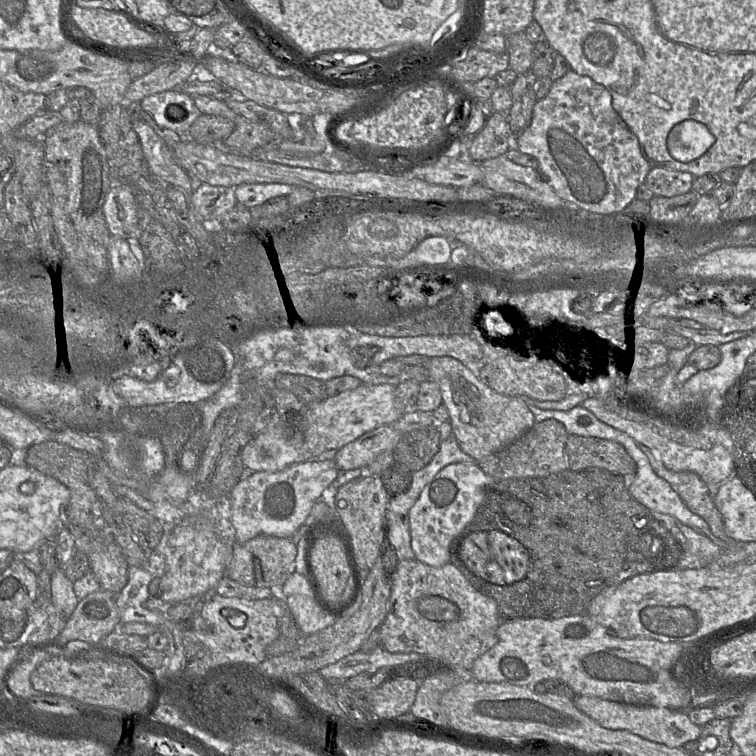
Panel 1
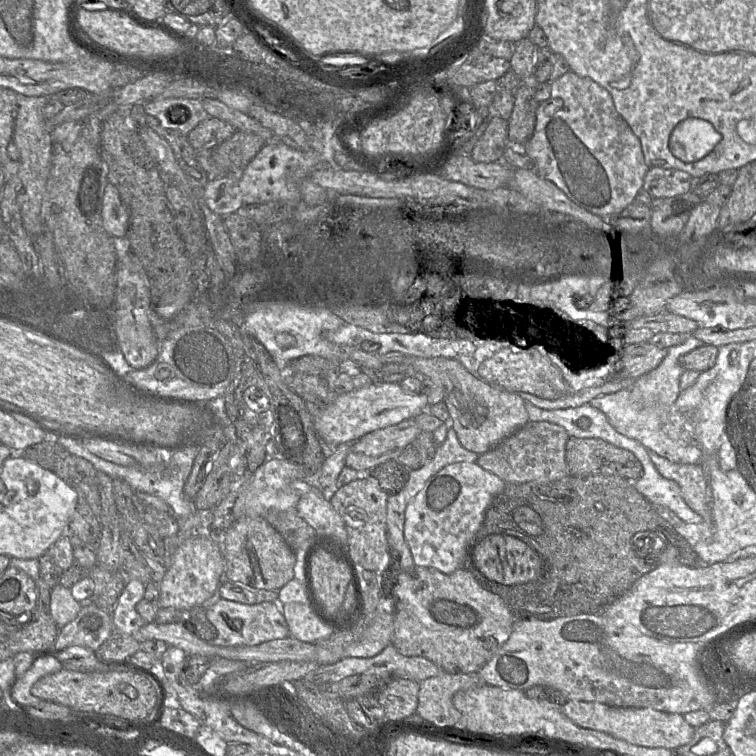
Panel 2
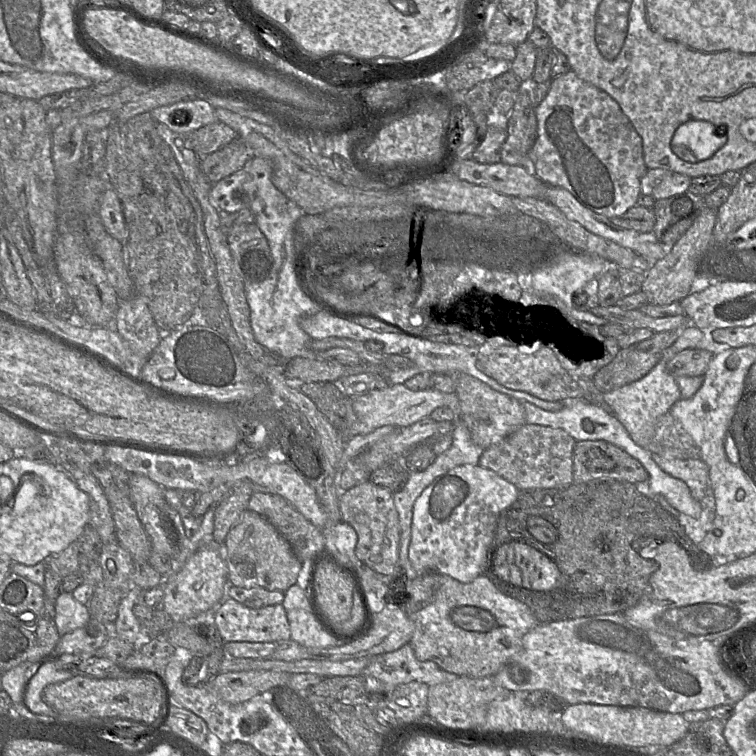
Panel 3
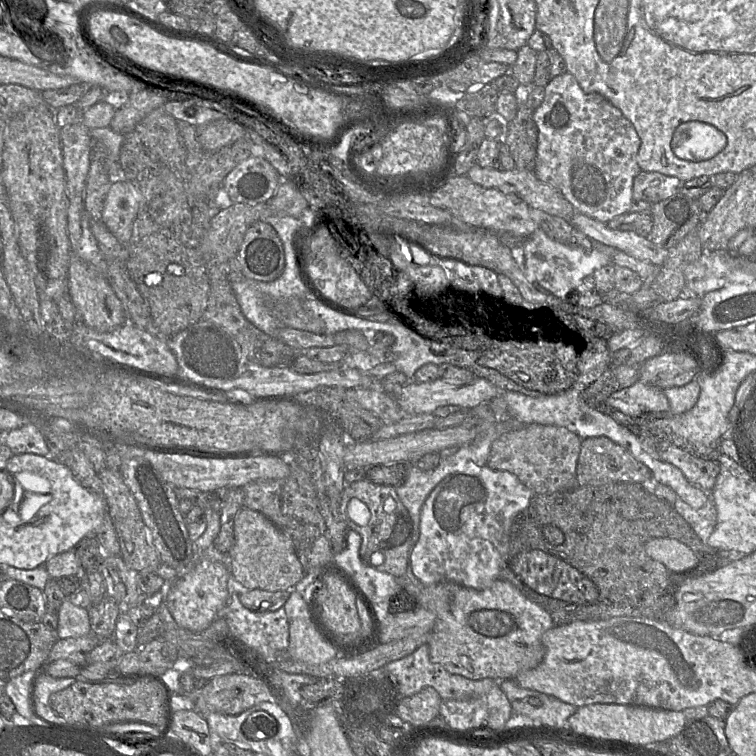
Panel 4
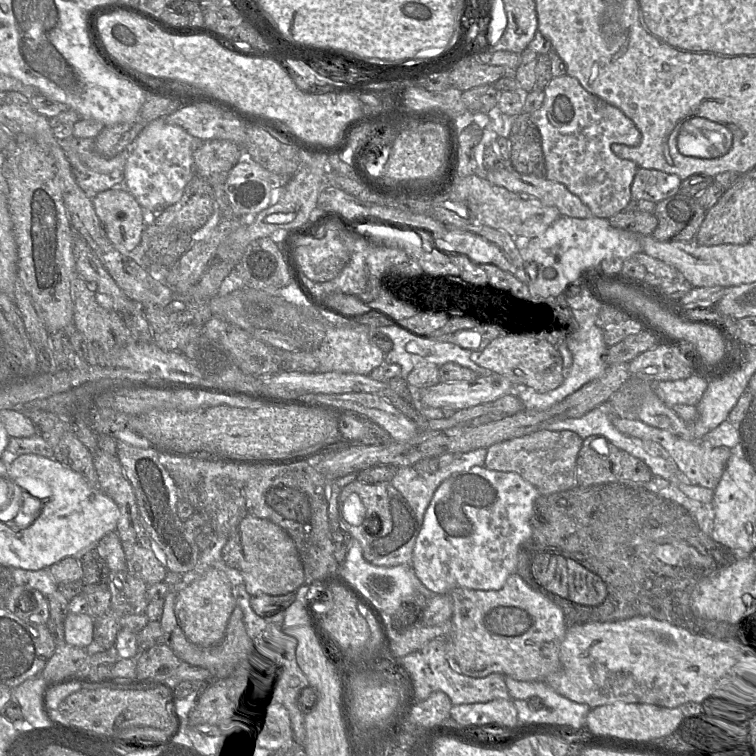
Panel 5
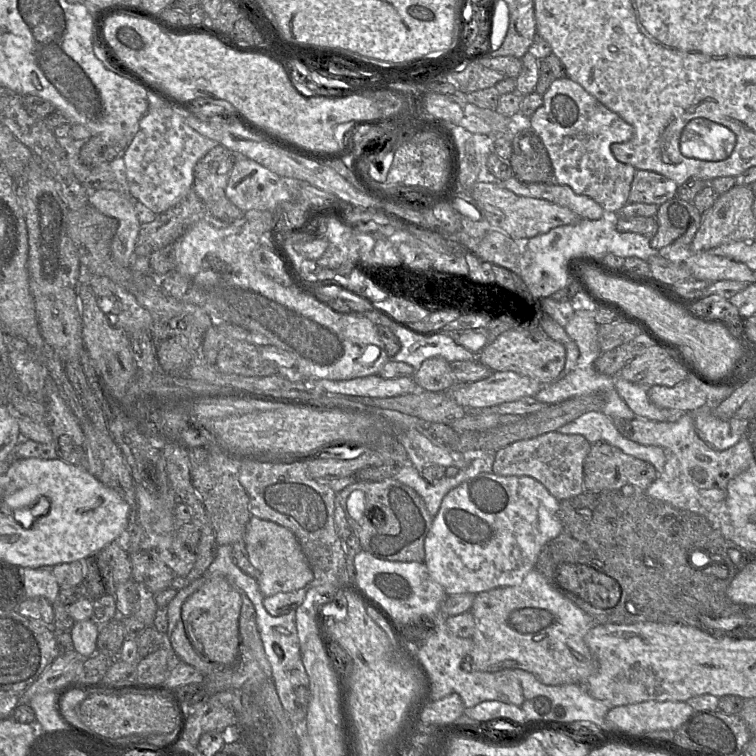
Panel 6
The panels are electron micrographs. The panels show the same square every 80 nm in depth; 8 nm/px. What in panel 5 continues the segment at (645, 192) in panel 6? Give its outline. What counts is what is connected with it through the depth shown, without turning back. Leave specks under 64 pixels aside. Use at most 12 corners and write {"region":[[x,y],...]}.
{"region":[[638,168],[632,200],[655,204],[678,194],[673,174]]}

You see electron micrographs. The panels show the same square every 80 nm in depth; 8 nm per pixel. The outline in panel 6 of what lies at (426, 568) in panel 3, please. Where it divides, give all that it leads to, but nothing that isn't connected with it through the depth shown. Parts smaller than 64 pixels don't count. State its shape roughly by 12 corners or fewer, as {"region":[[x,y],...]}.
{"region":[[532,477],[449,491],[424,564],[447,593],[519,585],[562,531]]}

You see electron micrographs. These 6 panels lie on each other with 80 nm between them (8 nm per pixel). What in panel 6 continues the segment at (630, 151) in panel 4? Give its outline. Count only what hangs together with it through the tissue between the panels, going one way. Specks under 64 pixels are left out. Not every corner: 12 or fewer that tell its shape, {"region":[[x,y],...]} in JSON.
{"region":[[556,78],[530,116],[553,180],[607,215],[636,169],[611,145],[634,128],[580,84]]}

